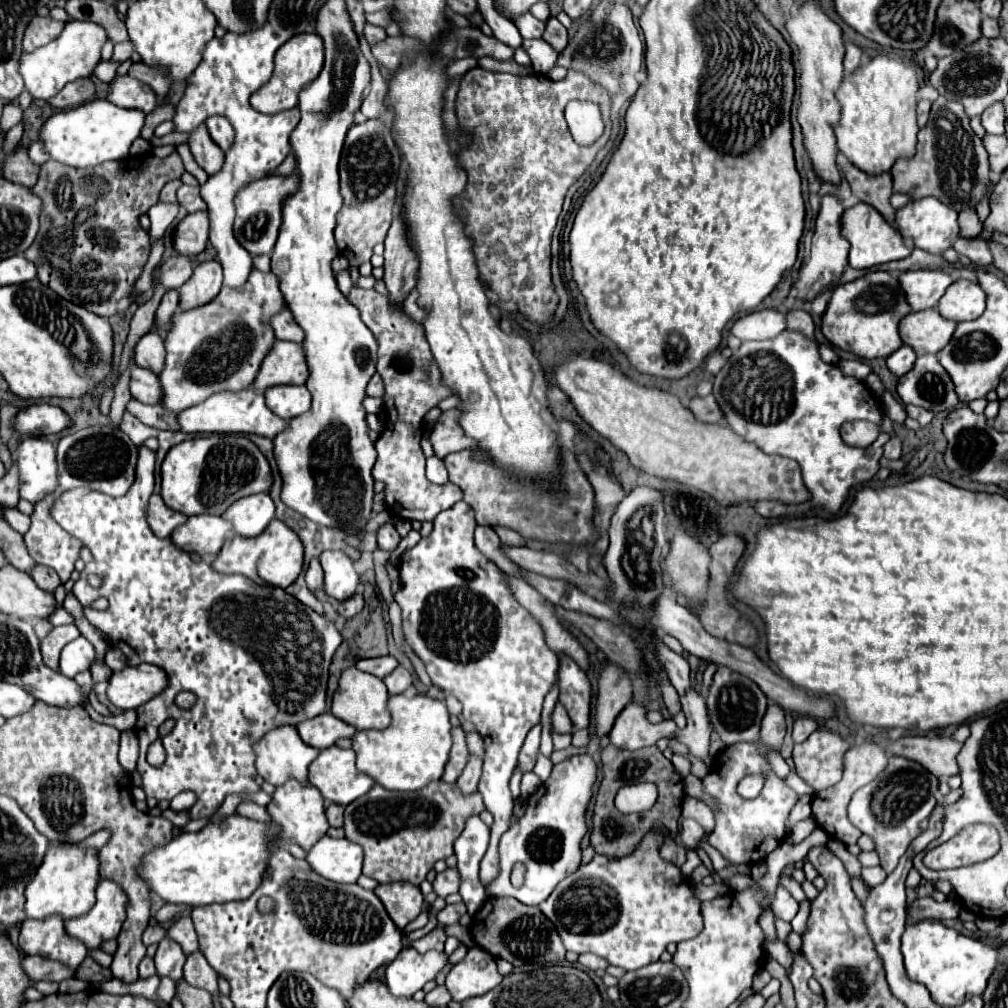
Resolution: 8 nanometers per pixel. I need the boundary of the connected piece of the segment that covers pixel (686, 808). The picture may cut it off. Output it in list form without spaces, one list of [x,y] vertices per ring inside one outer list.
[[[686,796],[684,804],[682,804],[682,816],[700,820],[708,834],[714,830],[714,814],[712,814],[712,810],[704,802],[700,802],[700,800],[692,798],[692,796]]]

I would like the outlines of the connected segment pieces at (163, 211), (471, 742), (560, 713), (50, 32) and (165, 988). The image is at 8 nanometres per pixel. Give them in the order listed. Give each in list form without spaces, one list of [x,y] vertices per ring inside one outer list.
[[[158,202],[156,206],[152,206],[148,210],[152,228],[150,228],[150,236],[156,240],[160,236],[164,236],[164,230],[170,226],[170,222],[176,218],[178,214],[178,204],[170,204],[170,202]]]
[[[466,732],[466,740],[468,740],[468,748],[470,748],[470,752],[482,756],[484,748],[482,748],[482,738],[480,738],[480,734],[478,734],[478,732]]]
[[[560,700],[556,702],[554,710],[552,710],[552,726],[558,730],[558,732],[572,732],[572,722],[568,718],[568,712],[566,708],[560,704]]]
[[[36,16],[24,34],[24,52],[34,52],[36,48],[52,42],[54,38],[60,36],[60,32],[64,30],[64,22],[52,20],[50,16]]]
[[[160,976],[160,986],[158,986],[158,996],[166,1002],[166,1004],[170,1004],[170,1000],[174,998],[174,994],[176,994],[176,984],[174,984],[174,980],[170,980],[170,978],[164,978],[164,976]]]

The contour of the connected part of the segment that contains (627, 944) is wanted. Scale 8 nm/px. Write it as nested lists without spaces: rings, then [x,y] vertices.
[[[654,822],[654,826],[646,832],[638,848],[622,858],[606,858],[596,854],[588,864],[580,866],[574,874],[564,878],[554,892],[540,904],[540,910],[550,918],[550,922],[560,932],[560,938],[566,950],[584,954],[592,952],[606,958],[612,966],[620,966],[624,970],[638,970],[654,960],[666,950],[670,942],[690,940],[702,930],[702,912],[700,900],[690,888],[690,878],[686,878],[678,866],[664,860],[660,856],[660,848],[664,844],[662,822]]]

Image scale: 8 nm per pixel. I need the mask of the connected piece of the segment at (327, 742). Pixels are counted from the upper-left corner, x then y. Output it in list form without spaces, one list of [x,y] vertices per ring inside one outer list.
[[[330,712],[318,714],[312,720],[304,720],[302,724],[296,726],[300,738],[318,750],[324,750],[328,746],[334,746],[338,738],[352,738],[356,734],[356,728],[342,722],[340,718],[332,716]]]

